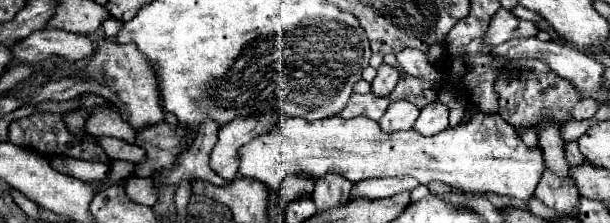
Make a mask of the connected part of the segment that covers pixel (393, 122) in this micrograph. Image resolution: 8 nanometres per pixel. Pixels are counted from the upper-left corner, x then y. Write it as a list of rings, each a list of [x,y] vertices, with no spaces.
[[[392,101],[390,109],[382,115],[378,121],[384,131],[398,131],[398,129],[410,129],[414,121],[418,119],[420,109],[414,107],[410,101]]]

